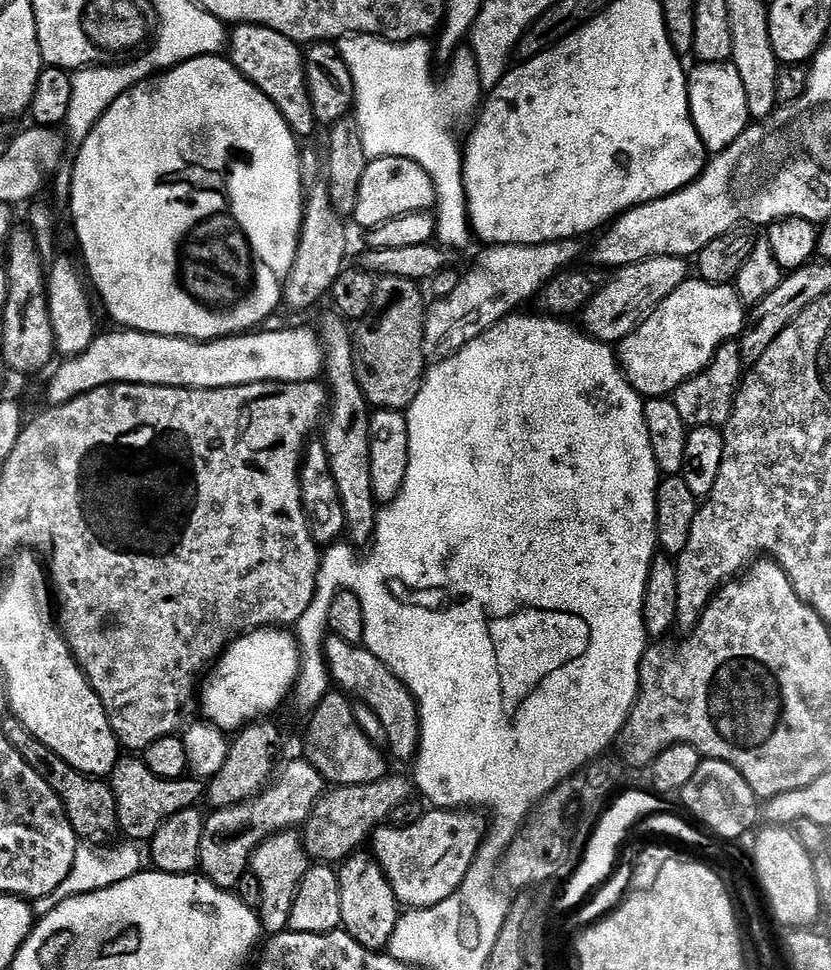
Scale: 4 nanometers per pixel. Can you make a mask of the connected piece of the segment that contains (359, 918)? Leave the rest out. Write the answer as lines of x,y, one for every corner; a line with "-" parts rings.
356,858
349,859
346,867
348,869
342,872
342,887
343,887
343,931
349,932
354,939
357,940
357,945
360,948
371,948
373,950
387,949
390,938
394,934
394,930
402,922
402,905
396,897
396,891
392,888
392,882
388,879
387,872
380,866
379,863
371,862
372,864
359,864

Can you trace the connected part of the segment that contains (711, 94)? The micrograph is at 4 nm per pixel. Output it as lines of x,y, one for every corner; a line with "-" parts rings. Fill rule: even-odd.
729,63
700,64
695,74
689,75
689,100
692,121
712,154
724,152
751,125
750,90
745,86
738,68

